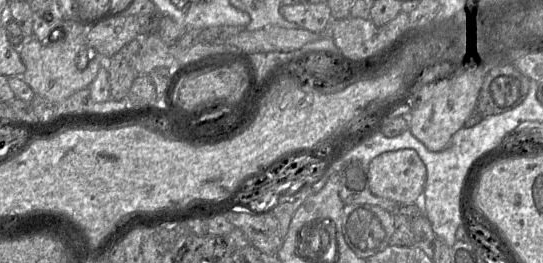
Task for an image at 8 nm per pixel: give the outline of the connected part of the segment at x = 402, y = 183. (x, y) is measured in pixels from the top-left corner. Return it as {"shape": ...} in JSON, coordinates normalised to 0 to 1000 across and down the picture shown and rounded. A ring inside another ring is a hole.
{"shape":[[[762,567],[713,574],[687,601],[680,624],[680,711],[698,749],[733,776],[772,772],[786,684],[786,643]]]}

